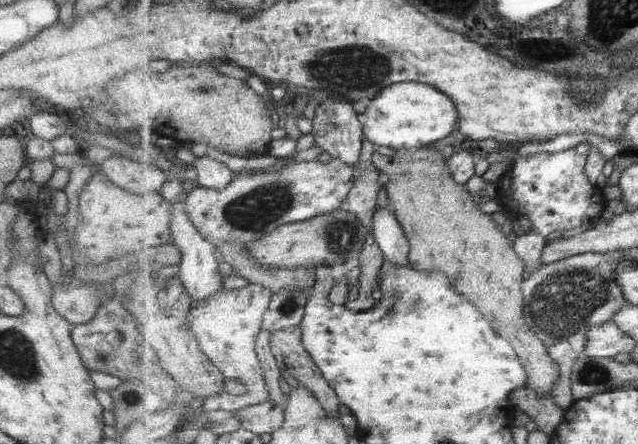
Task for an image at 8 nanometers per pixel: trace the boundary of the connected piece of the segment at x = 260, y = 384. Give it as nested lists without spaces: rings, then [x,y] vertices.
[[[253,282],[232,290],[223,288],[205,301],[198,304],[193,301],[188,317],[190,331],[198,339],[205,355],[228,379],[238,381],[246,388],[247,397],[237,399],[239,405],[245,403],[250,407],[270,401],[268,379],[257,353],[256,343],[263,330],[264,315],[269,309],[273,294],[269,288]]]

